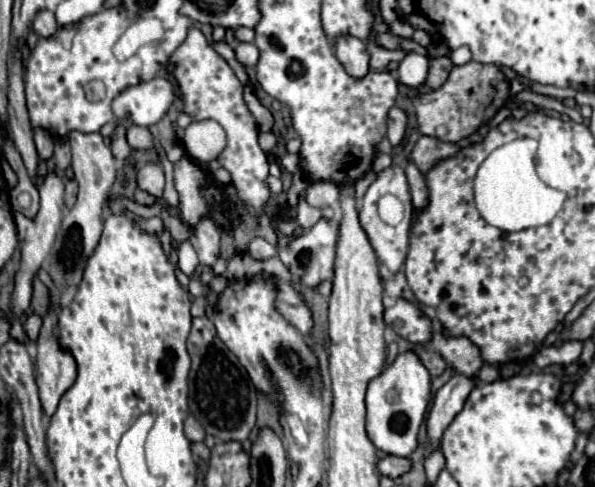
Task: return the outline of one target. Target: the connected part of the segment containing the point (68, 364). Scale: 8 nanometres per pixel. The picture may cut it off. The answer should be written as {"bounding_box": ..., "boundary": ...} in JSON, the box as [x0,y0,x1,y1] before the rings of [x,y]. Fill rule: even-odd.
{"bounding_box":[35,305,77,417],"boundary":[[[51,305],[47,315],[43,317],[43,327],[37,341],[39,353],[35,359],[35,377],[37,377],[39,397],[47,417],[55,413],[59,399],[73,385],[73,379],[77,377],[73,357],[67,351],[61,351],[57,339],[53,337],[55,323],[57,323],[57,311]]]}

